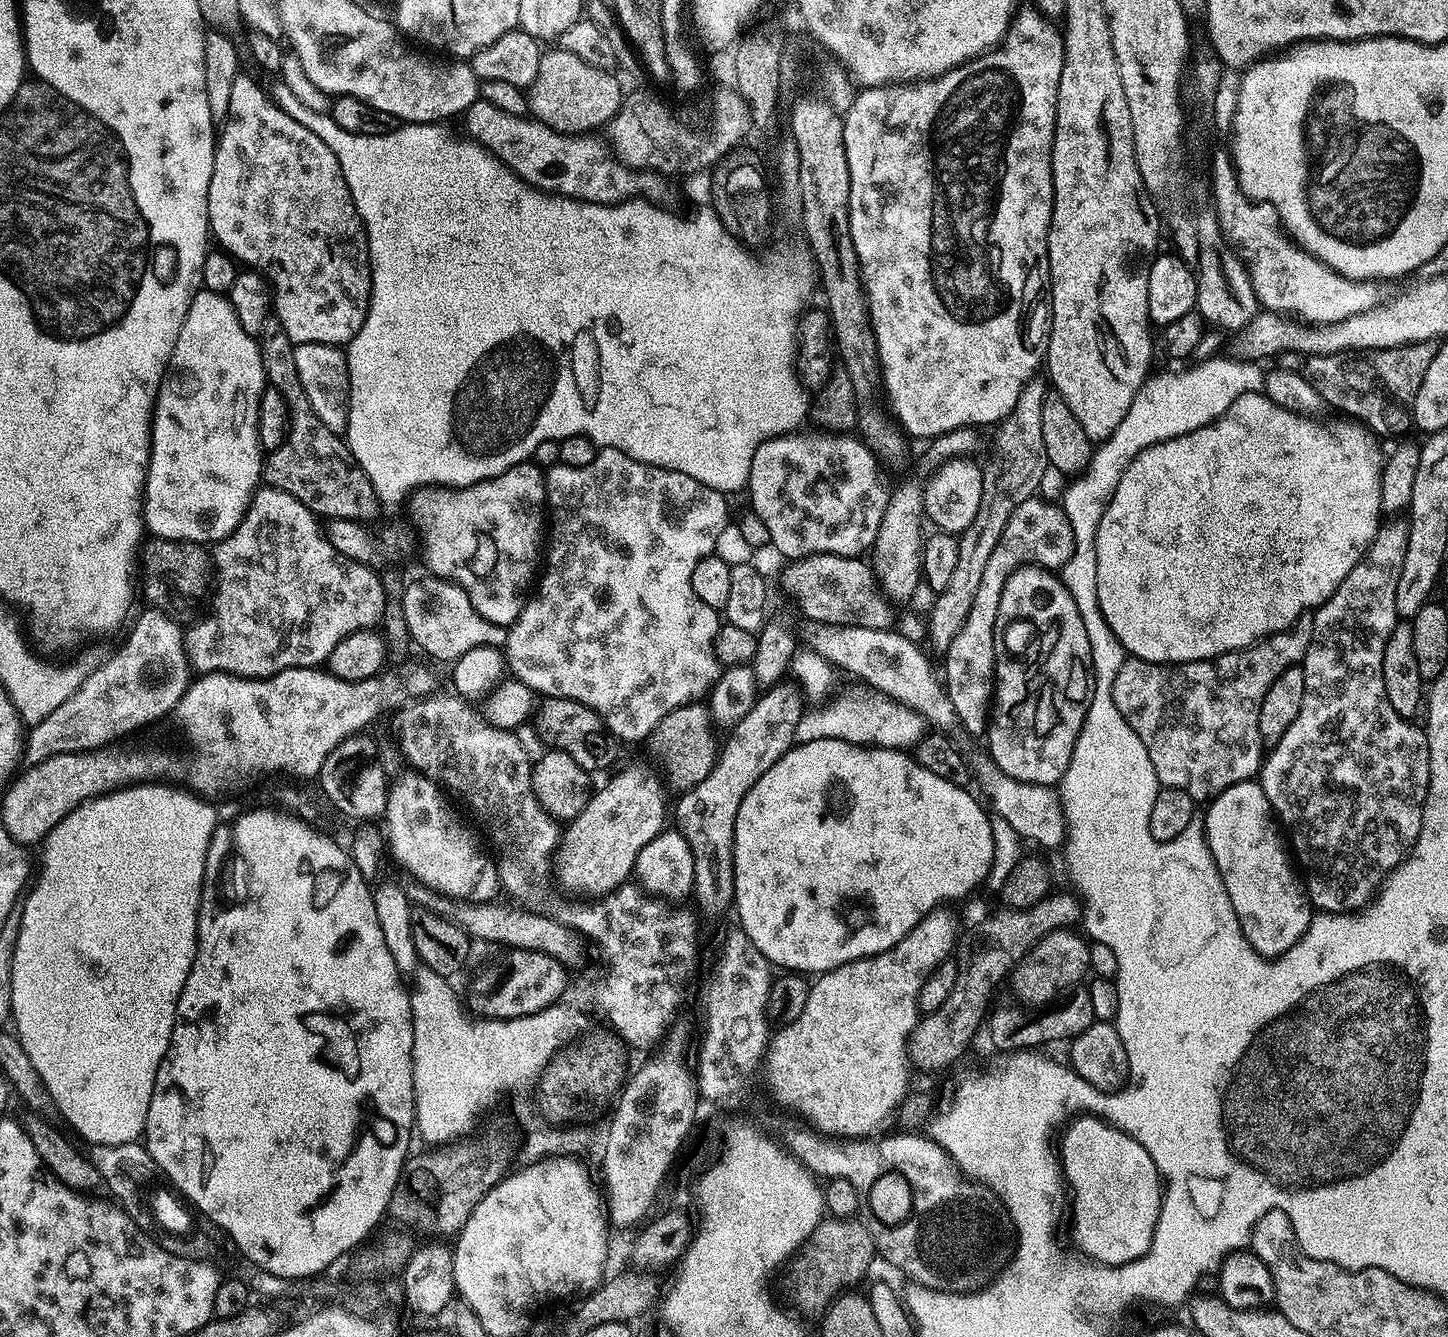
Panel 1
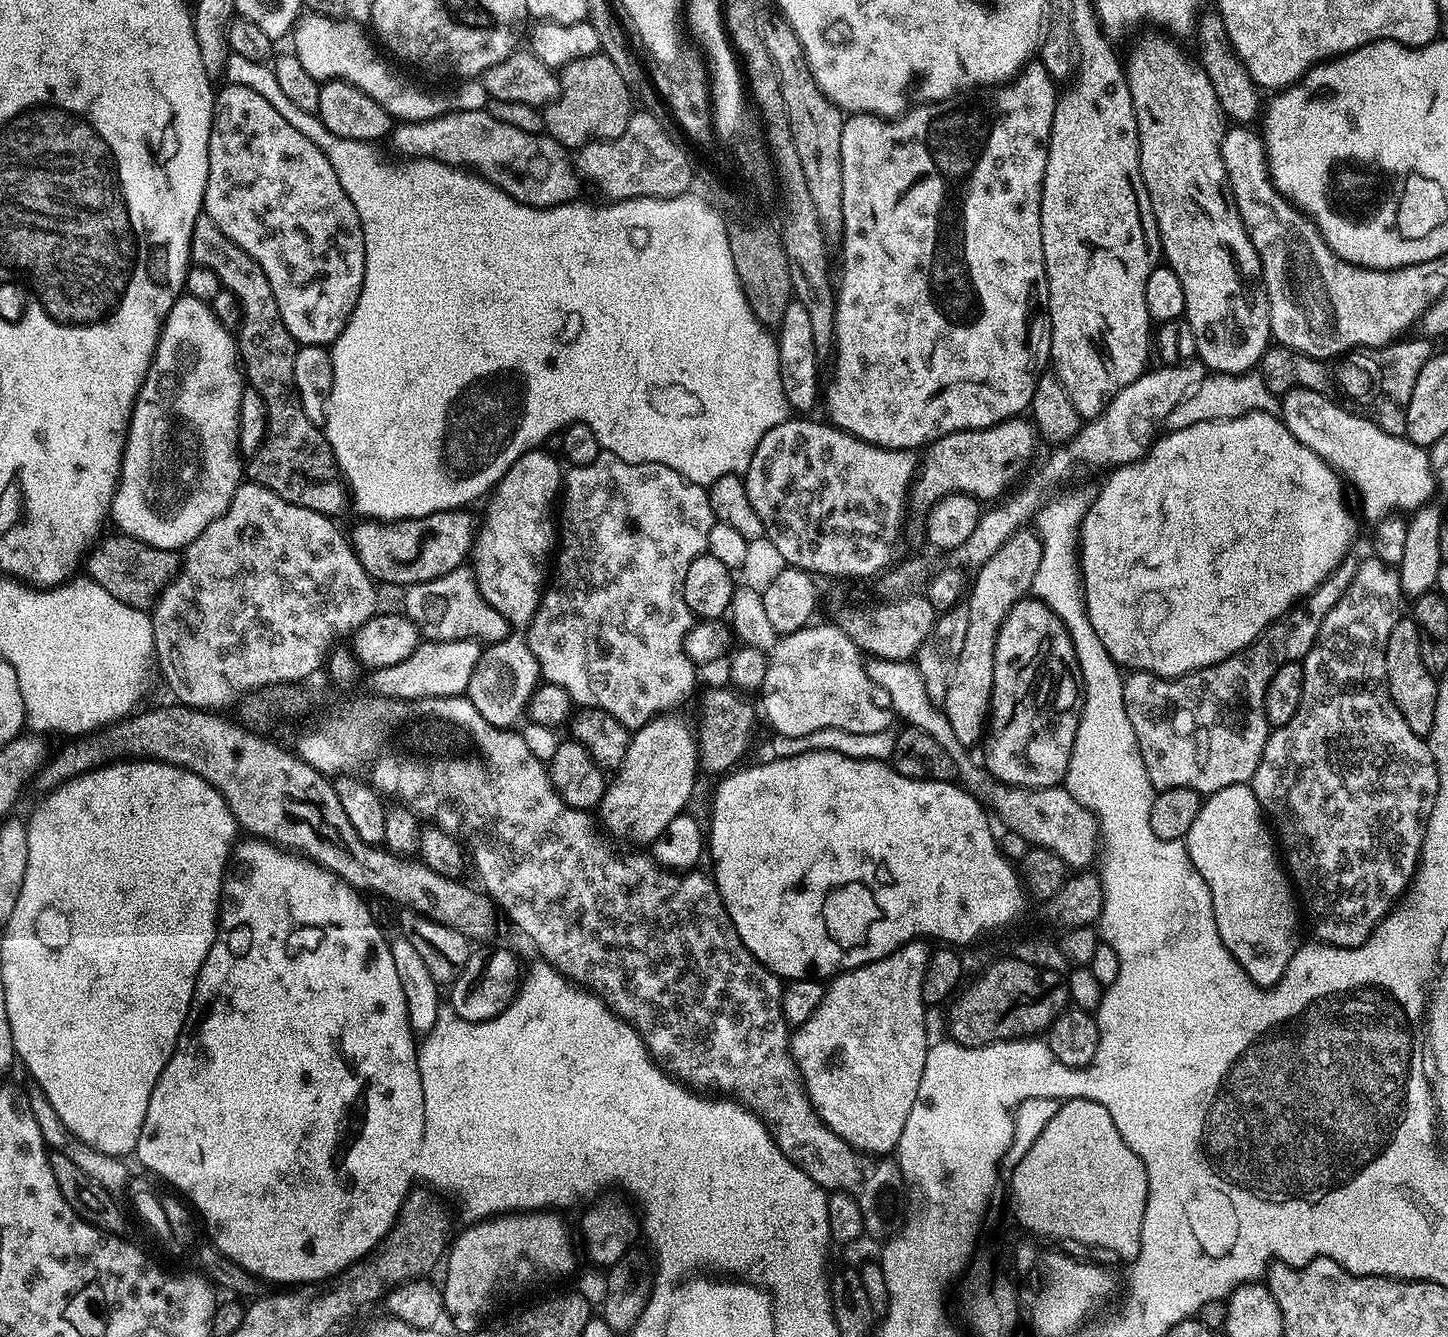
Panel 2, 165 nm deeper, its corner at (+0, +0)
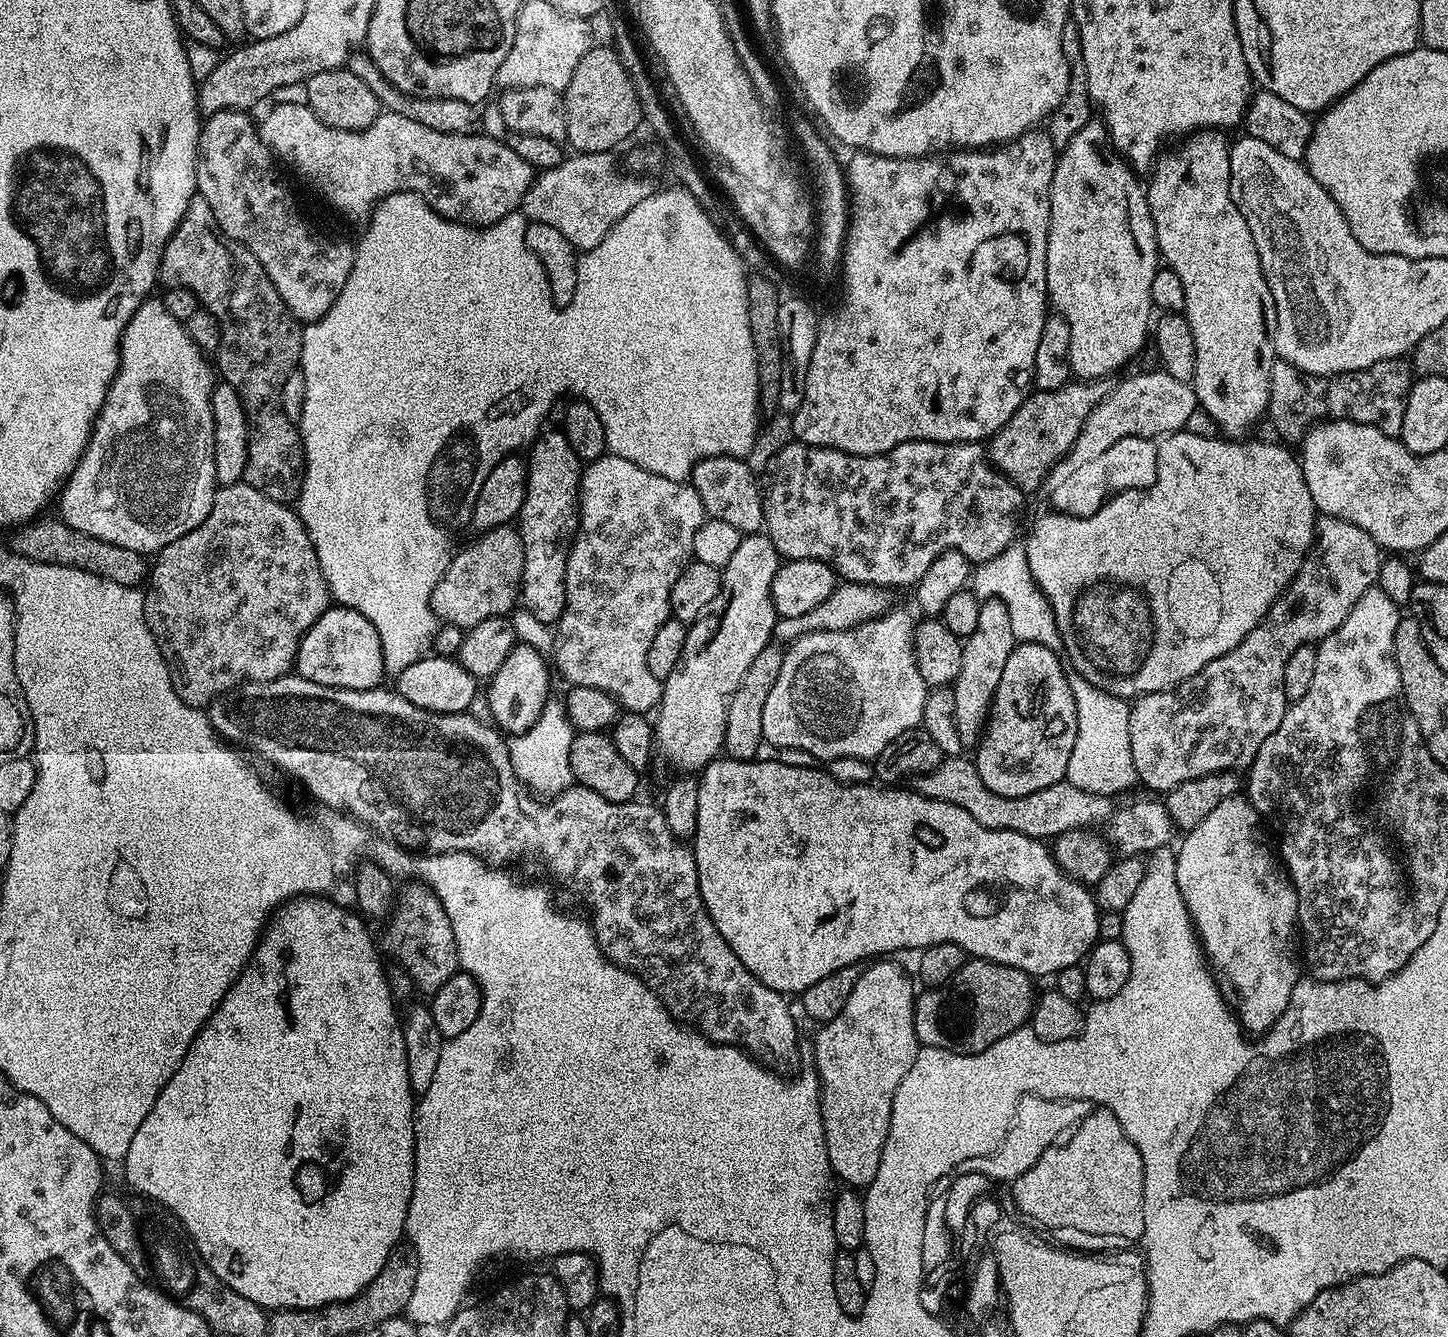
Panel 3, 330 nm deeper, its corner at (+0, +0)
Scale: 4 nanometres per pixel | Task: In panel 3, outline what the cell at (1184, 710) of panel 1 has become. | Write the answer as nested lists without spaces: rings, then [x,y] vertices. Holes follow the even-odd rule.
[[[1321,515],[1316,521],[1316,539],[1308,549],[1298,574],[1269,606],[1257,628],[1250,630],[1250,634],[1242,638],[1234,650],[1222,654],[1222,658],[1214,658],[1214,662],[1202,666],[1198,674],[1186,678],[1181,684],[1135,697],[1128,729],[1132,761],[1139,783],[1144,783],[1152,791],[1149,793],[1166,794],[1174,786],[1190,782],[1190,778],[1244,770],[1251,766],[1262,742],[1266,742],[1266,738],[1278,730],[1284,717],[1286,701],[1282,670],[1286,670],[1290,654],[1307,644],[1319,645],[1321,640],[1342,626],[1354,602],[1358,602],[1358,598],[1362,598],[1362,594],[1366,594],[1366,590],[1377,583],[1381,561],[1382,549],[1374,542],[1374,538],[1370,538],[1370,534],[1366,534],[1366,530],[1354,526],[1354,522]]]

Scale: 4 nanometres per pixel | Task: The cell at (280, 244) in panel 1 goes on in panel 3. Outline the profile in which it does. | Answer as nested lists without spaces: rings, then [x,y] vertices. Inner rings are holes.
[[[227,108],[221,112],[216,112],[212,116],[207,117],[203,121],[200,130],[200,141],[194,149],[194,188],[202,197],[206,198],[206,202],[210,202],[210,210],[214,210],[214,218],[218,218],[218,227],[225,232],[230,238],[234,238],[234,242],[238,242],[242,246],[246,246],[250,250],[250,254],[254,254],[254,258],[258,258],[258,262],[262,262],[262,270],[266,270],[266,274],[270,278],[270,282],[274,282],[274,290],[278,290],[278,294],[282,298],[282,302],[286,302],[286,306],[292,311],[293,316],[300,322],[311,322],[313,320],[321,320],[326,314],[326,310],[330,310],[330,306],[334,306],[334,302],[338,298],[338,294],[342,290],[342,286],[346,286],[346,278],[350,278],[350,270],[356,261],[355,247],[344,240],[327,240],[324,236],[319,236],[302,217],[296,216],[296,212],[292,209],[292,196],[288,193],[286,185],[280,181],[280,176],[276,173],[277,157],[274,155],[268,143],[260,137],[260,129],[257,121],[251,120],[247,111],[238,108]]]

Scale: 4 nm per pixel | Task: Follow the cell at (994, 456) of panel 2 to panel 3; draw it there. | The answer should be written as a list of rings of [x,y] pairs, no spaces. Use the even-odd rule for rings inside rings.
[[[1107,379],[1069,382],[1053,392],[1033,391],[1016,411],[987,441],[986,455],[993,468],[1009,476],[1021,492],[1031,494],[1039,489],[1051,468],[1074,446],[1087,416],[1100,400],[1107,398]]]

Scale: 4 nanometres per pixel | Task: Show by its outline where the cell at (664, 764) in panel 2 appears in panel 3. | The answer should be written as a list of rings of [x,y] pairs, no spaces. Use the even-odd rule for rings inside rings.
[[[745,535],[738,542],[738,550],[734,550],[730,562],[726,562],[722,570],[720,593],[712,607],[687,625],[684,655],[680,657],[676,669],[663,677],[660,703],[654,716],[656,752],[664,755],[666,763],[681,768],[681,773],[699,773],[711,760],[721,755],[726,734],[726,714],[734,690],[738,690],[746,670],[750,670],[750,662],[754,662],[754,658],[758,658],[758,654],[762,654],[764,647],[773,639],[777,614],[772,601],[772,583],[781,563],[782,557],[768,535]]]

